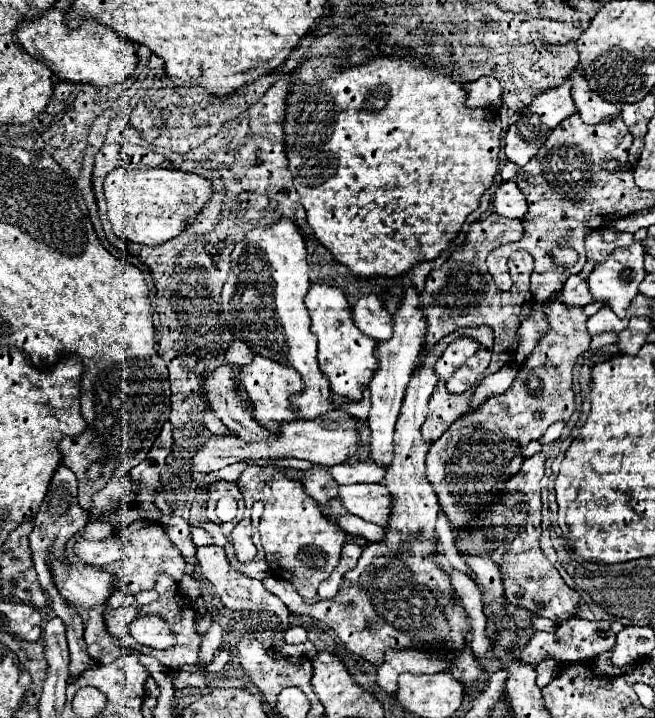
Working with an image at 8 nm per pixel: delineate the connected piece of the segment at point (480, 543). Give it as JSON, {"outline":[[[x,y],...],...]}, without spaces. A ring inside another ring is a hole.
{"outline":[[[538,452],[536,456],[522,462],[522,468],[516,476],[504,482],[504,496],[494,498],[480,516],[476,516],[468,526],[462,530],[454,530],[456,548],[460,554],[468,556],[492,556],[496,564],[500,564],[502,572],[502,586],[504,598],[514,604],[530,610],[536,616],[550,618],[550,620],[568,620],[576,616],[580,594],[562,580],[558,570],[548,562],[544,552],[538,546],[540,540],[540,522],[542,522],[542,502],[540,502],[540,480],[544,476],[544,454]],[[490,536],[502,536],[500,544],[490,554]]]}

